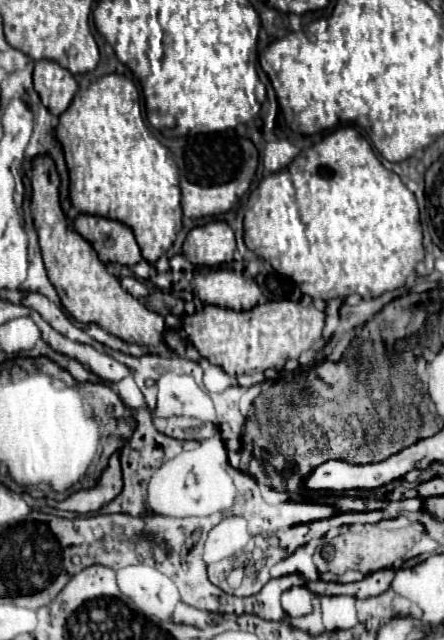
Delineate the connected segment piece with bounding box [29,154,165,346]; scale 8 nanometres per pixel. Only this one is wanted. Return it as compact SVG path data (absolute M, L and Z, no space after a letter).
M39 154L33 158L29 180L33 188L31 196L31 212L33 212L33 224L39 234L39 246L45 260L47 276L51 278L51 284L55 286L61 304L65 310L81 324L95 322L109 334L133 342L133 344L145 344L145 346L157 346L163 340L165 322L157 312L147 310L143 304L139 304L137 298L127 294L115 276L111 276L105 268L105 264L95 254L93 246L75 230L69 228L69 222L61 210L59 204L59 184L61 178L57 174L55 162L47 154Z

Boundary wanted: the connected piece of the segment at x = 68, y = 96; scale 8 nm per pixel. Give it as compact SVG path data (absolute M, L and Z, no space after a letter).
M51 60L35 62L33 84L35 84L37 94L41 96L41 102L55 116L59 116L63 110L67 110L67 106L71 104L71 100L79 88L73 74Z

